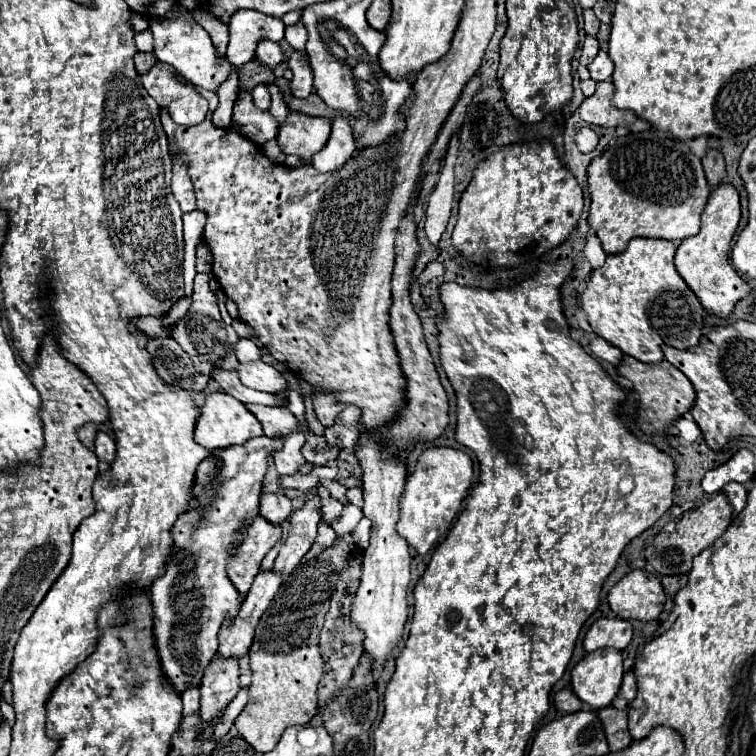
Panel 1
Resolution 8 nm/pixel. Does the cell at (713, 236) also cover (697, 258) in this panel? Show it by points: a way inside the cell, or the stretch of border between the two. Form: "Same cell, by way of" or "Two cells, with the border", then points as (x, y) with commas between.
Same cell, by way of (702, 247)

